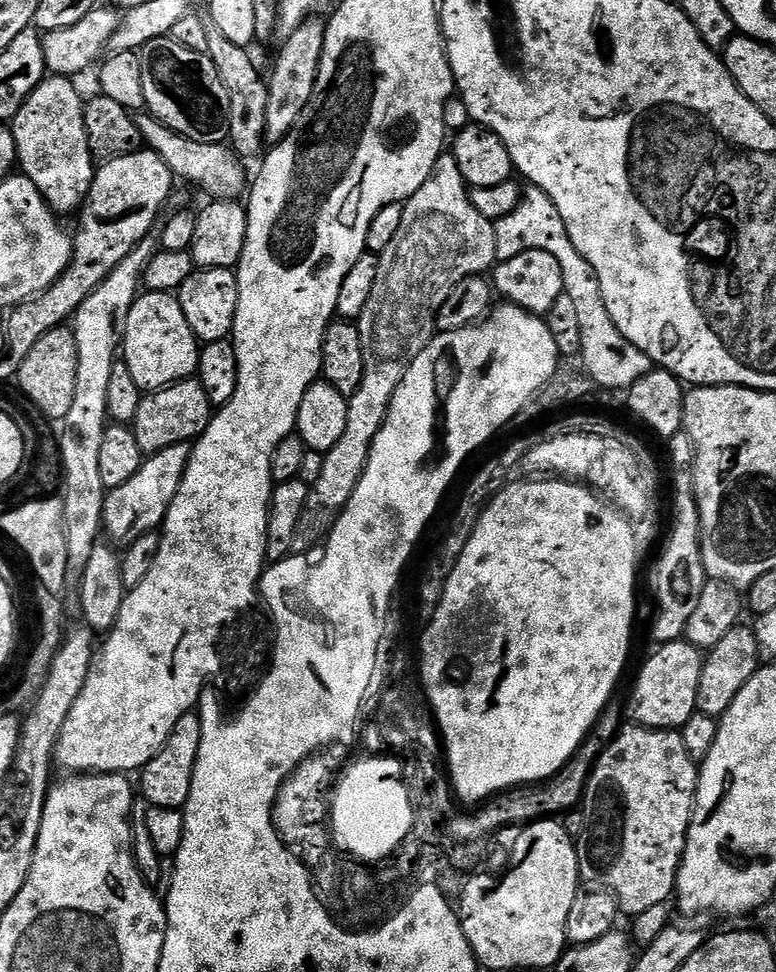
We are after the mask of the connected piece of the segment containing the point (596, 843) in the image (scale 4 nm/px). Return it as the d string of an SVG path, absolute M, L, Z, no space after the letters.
M624 726L616 733L614 739L608 743L600 757L597 758L588 785L584 791L582 811L584 813L584 829L582 834L575 837L576 853L578 854L578 870L581 881L596 890L608 892L620 904L620 911L625 917L634 918L645 910L659 904L667 904L673 899L676 891L676 875L684 857L684 843L688 837L688 827L692 821L692 807L696 805L696 782L698 779L697 761L686 754L686 746L682 743L679 731L667 728L641 728L639 726Z

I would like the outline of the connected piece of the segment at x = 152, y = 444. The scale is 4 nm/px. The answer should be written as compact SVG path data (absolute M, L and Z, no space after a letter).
M189 378L179 380L176 384L167 384L165 388L159 388L157 392L141 395L138 414L133 418L130 427L134 438L138 438L138 450L142 450L145 457L149 457L166 450L170 446L178 446L179 444L199 440L200 435L206 430L206 426L210 426L213 415L212 403L210 398L206 398L206 390L202 390L199 379Z

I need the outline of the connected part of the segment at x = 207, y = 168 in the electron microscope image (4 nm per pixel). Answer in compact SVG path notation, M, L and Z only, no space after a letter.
M151 114L141 115L138 125L141 141L163 158L166 166L170 166L173 177L180 179L181 176L182 179L197 184L212 200L235 200L241 195L240 191L245 191L246 180L244 184L241 157L237 156L227 143L194 142L190 138L179 136Z

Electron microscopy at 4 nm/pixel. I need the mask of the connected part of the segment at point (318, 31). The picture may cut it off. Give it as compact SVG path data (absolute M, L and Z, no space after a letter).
M310 18L294 30L283 41L280 48L280 57L276 60L276 69L272 76L267 77L268 97L266 98L266 124L264 130L265 141L275 146L290 134L290 130L298 122L302 110L306 110L306 102L310 102L310 94L314 94L314 82L318 78L320 59L324 49L324 29L326 27L323 19Z

